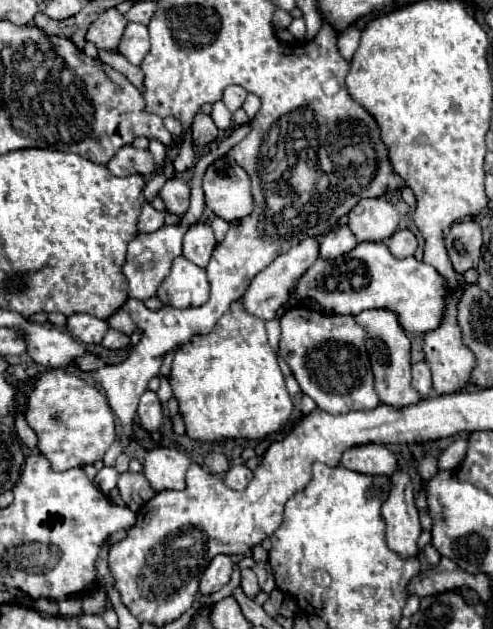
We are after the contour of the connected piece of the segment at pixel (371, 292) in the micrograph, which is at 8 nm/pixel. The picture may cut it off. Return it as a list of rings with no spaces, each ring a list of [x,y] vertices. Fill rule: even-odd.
[[[361,241],[349,253],[335,259],[317,259],[289,289],[285,309],[299,305],[305,299],[315,299],[329,313],[359,315],[367,309],[389,309],[397,315],[405,331],[427,333],[441,323],[445,309],[445,283],[443,277],[427,263],[415,257],[397,259],[389,253],[385,243]]]

